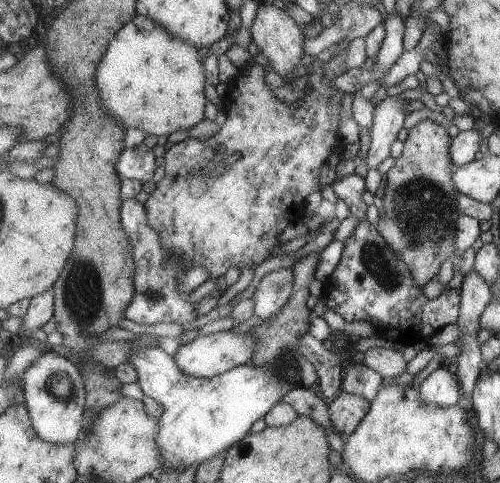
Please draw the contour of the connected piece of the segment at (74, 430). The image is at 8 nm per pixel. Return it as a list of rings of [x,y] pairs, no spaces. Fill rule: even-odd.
[[[47,350],[36,358],[21,376],[24,402],[40,437],[53,444],[76,443],[84,432],[86,386],[79,367],[72,359]]]

